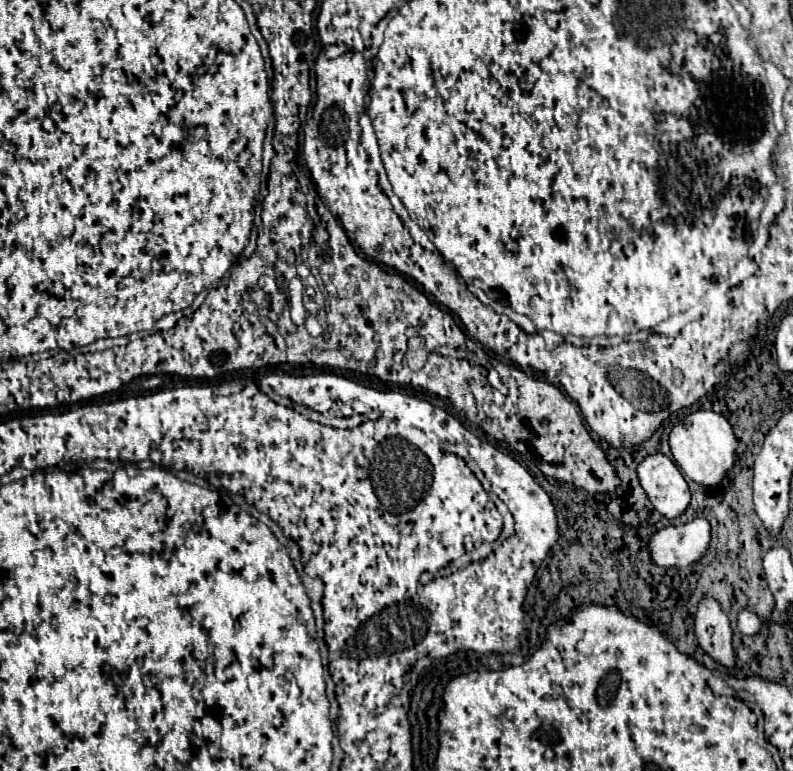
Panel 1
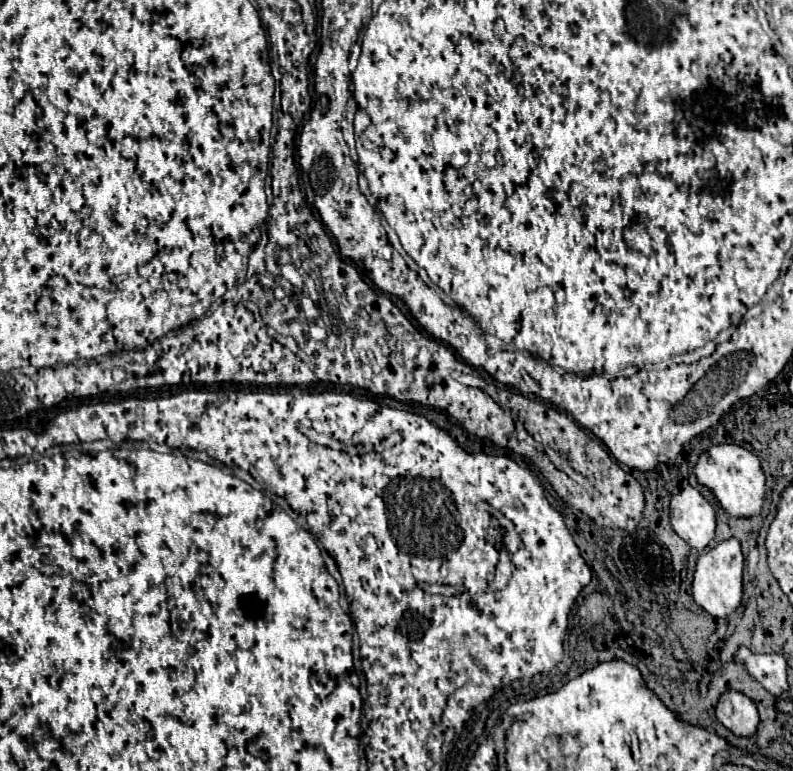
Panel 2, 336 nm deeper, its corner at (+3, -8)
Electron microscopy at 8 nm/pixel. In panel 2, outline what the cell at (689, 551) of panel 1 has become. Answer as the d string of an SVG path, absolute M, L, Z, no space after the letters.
M724 539L710 551L704 551L696 561L694 579L690 585L694 601L714 617L728 617L730 613L734 613L742 599L742 569L744 557L738 539Z

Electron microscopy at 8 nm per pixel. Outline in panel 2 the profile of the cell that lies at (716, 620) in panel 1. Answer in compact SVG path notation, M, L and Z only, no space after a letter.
M732 689L720 695L716 705L716 717L736 735L752 735L758 727L756 703L748 695Z

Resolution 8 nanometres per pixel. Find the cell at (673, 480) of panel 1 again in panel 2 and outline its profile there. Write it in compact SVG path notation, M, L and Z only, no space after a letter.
M684 487L670 499L670 523L690 547L704 549L714 537L716 517L712 505L694 487Z

